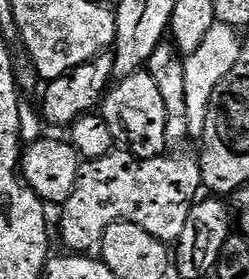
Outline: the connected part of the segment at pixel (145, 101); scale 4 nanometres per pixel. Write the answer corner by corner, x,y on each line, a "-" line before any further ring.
140,70
132,76
122,77
118,83
101,101
101,115
109,126
116,145
124,152
132,152
139,160
151,160
155,156
164,155
169,147
167,115
161,90
157,90
157,82
153,82
148,72

